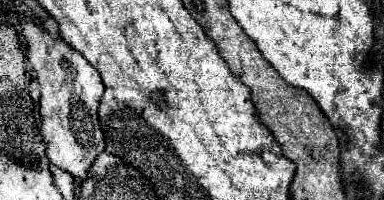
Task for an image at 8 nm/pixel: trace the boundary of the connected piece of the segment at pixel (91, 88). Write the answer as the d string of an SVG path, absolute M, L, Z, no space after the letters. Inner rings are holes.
M21 19L23 35L27 39L29 63L37 73L41 85L41 137L49 163L67 171L77 183L85 181L97 155L105 149L105 137L99 125L97 107L103 97L103 83L95 67L71 51L63 39L53 39L47 31Z

